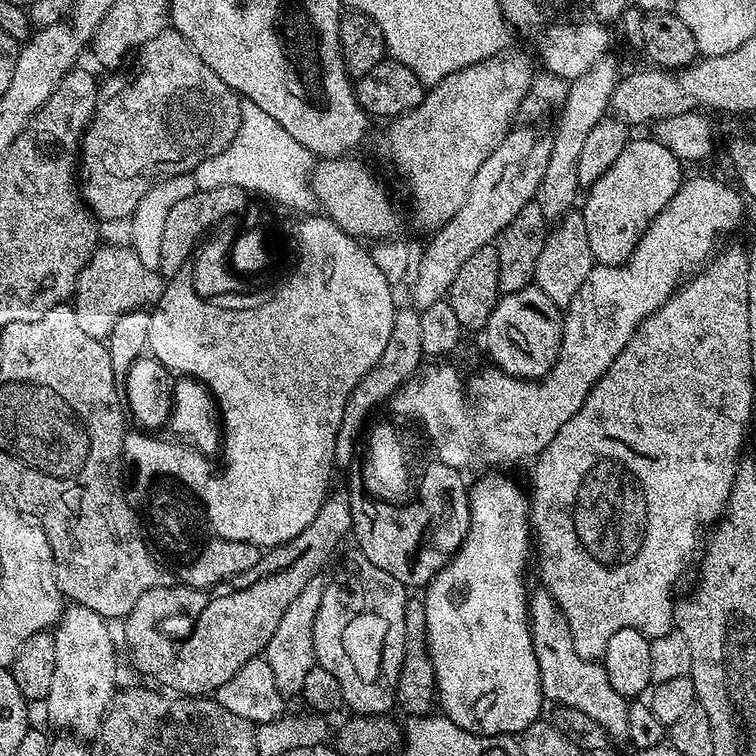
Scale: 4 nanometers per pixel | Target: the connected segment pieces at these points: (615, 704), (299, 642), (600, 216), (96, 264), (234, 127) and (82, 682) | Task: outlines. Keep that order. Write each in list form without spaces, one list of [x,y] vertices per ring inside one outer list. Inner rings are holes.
[[[543,591],[534,600],[534,609],[530,614],[532,629],[532,649],[538,660],[540,671],[540,691],[545,701],[552,700],[553,705],[576,707],[587,717],[598,722],[608,732],[609,741],[627,741],[626,714],[629,701],[614,686],[610,686],[610,678],[599,663],[583,660],[574,650],[572,635],[560,607],[554,602],[549,592]]]
[[[317,578],[306,582],[302,586],[302,594],[290,602],[286,614],[282,614],[282,622],[278,622],[278,630],[270,634],[270,642],[264,647],[262,658],[270,666],[271,673],[274,674],[274,686],[278,686],[281,696],[285,698],[299,697],[302,690],[302,681],[306,679],[306,674],[316,664],[316,651],[312,645],[312,630],[314,628],[314,618],[318,612],[318,606],[322,602],[325,581]]]
[[[629,139],[628,145],[622,150],[622,154],[618,154],[614,164],[587,189],[588,201],[582,205],[586,238],[590,238],[592,259],[596,264],[623,264],[632,257],[632,251],[636,249],[640,236],[679,190],[682,183],[680,168],[682,168],[681,161],[677,160],[676,155],[670,150],[666,150],[666,146],[662,146],[659,140]]]
[[[120,244],[97,247],[80,271],[74,293],[74,307],[82,330],[86,330],[90,338],[107,341],[114,322],[118,322],[122,314],[130,314],[143,305],[140,303],[148,296],[148,280],[149,273],[145,272],[142,262],[138,262],[138,254],[132,247],[124,245],[123,248]]]
[[[171,26],[165,28],[139,49],[139,56],[140,73],[125,90],[124,100],[118,101],[113,108],[101,103],[82,141],[82,199],[93,217],[101,221],[131,217],[149,189],[147,183],[136,184],[139,176],[154,171],[159,164],[164,174],[191,173],[206,158],[226,150],[238,134],[241,97],[228,88],[206,62],[202,62],[181,32]]]
[[[72,606],[65,611],[60,618],[60,623],[55,629],[56,638],[56,662],[60,664],[60,670],[72,680],[70,684],[80,686],[88,686],[92,692],[100,686],[106,686],[110,682],[110,678],[118,678],[118,658],[110,658],[110,652],[118,652],[118,644],[112,641],[112,632],[109,621],[103,616],[99,616],[94,610]]]

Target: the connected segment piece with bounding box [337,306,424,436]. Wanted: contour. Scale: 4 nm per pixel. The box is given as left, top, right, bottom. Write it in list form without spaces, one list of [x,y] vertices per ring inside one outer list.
[[[412,306],[405,307],[399,307],[396,311],[393,329],[390,330],[389,341],[386,342],[386,347],[382,350],[381,358],[359,380],[358,385],[351,392],[351,398],[346,400],[345,411],[342,414],[342,422],[337,436],[352,436],[352,432],[360,436],[368,411],[390,397],[400,386],[402,388],[412,378],[410,376],[412,374],[414,376],[419,371],[420,360],[423,361],[424,358],[421,343],[420,313]]]

